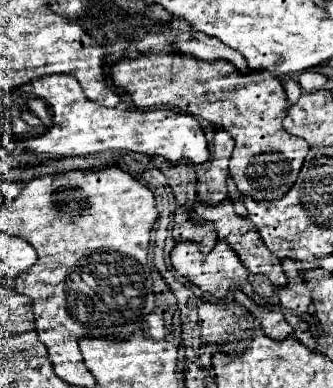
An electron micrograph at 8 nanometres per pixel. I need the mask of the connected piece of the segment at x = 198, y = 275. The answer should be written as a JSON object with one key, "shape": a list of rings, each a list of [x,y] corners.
{"shape":[[[179,242],[171,250],[171,266],[177,270],[179,276],[187,278],[193,286],[199,286],[205,294],[211,294],[219,300],[227,298],[229,290],[233,290],[239,284],[249,280],[249,272],[239,264],[239,258],[235,256],[235,252],[231,252],[231,248],[227,248],[227,244],[223,244],[223,242],[217,242],[217,246],[211,250],[209,256],[203,256],[199,252],[199,248],[195,248],[195,244]]]}

